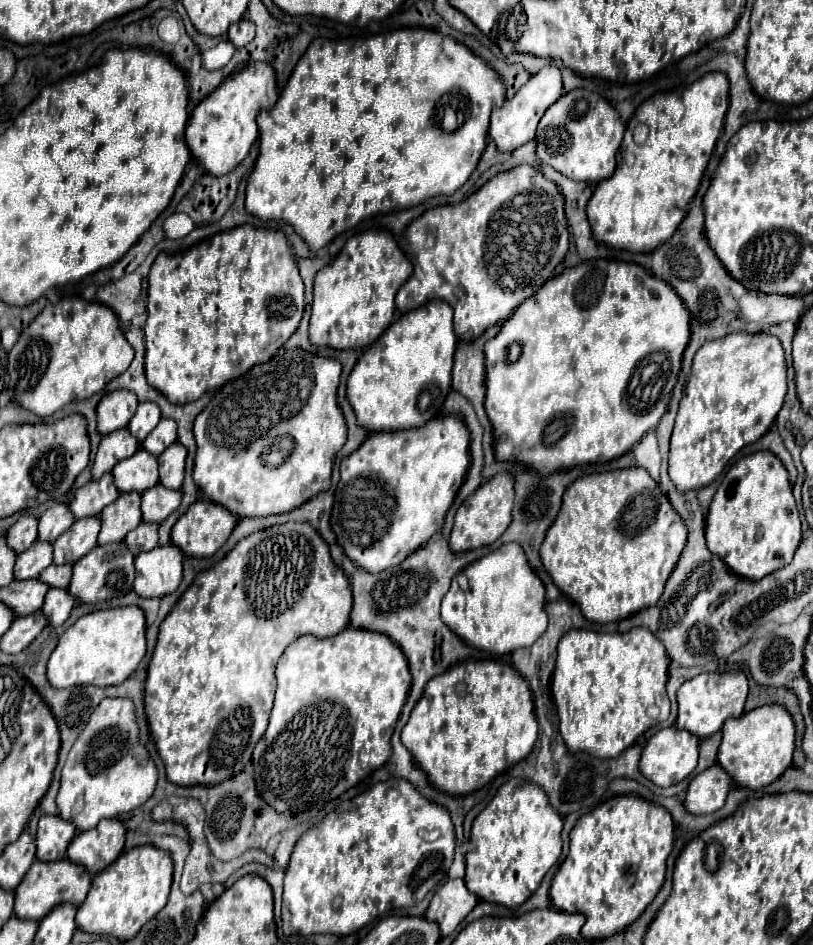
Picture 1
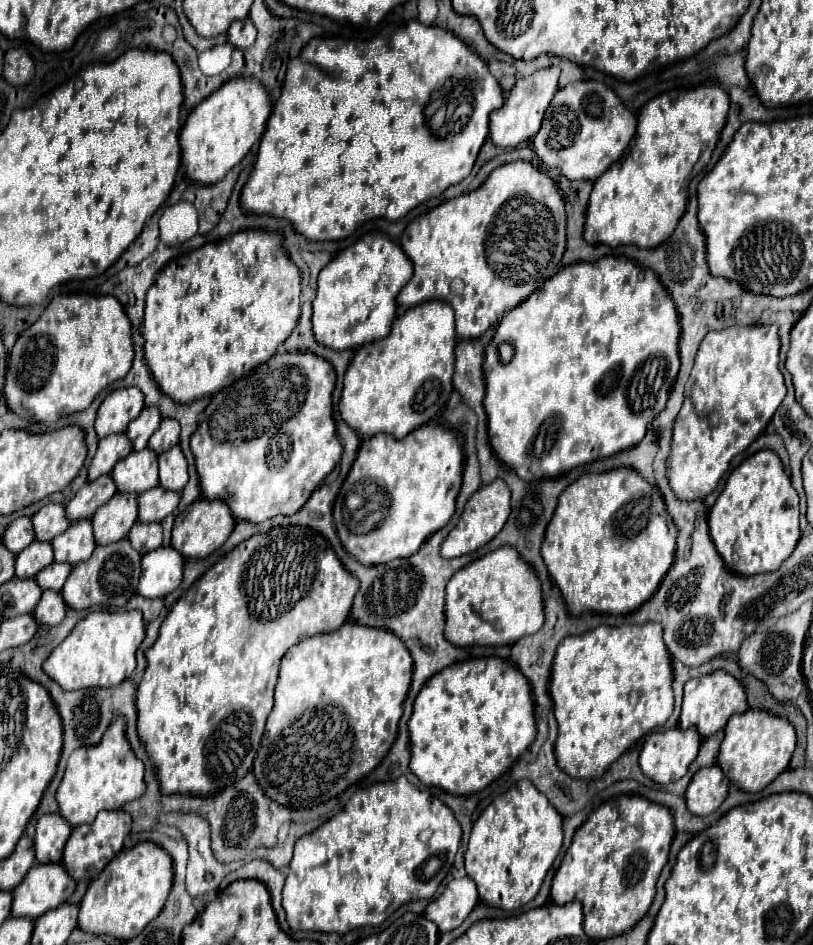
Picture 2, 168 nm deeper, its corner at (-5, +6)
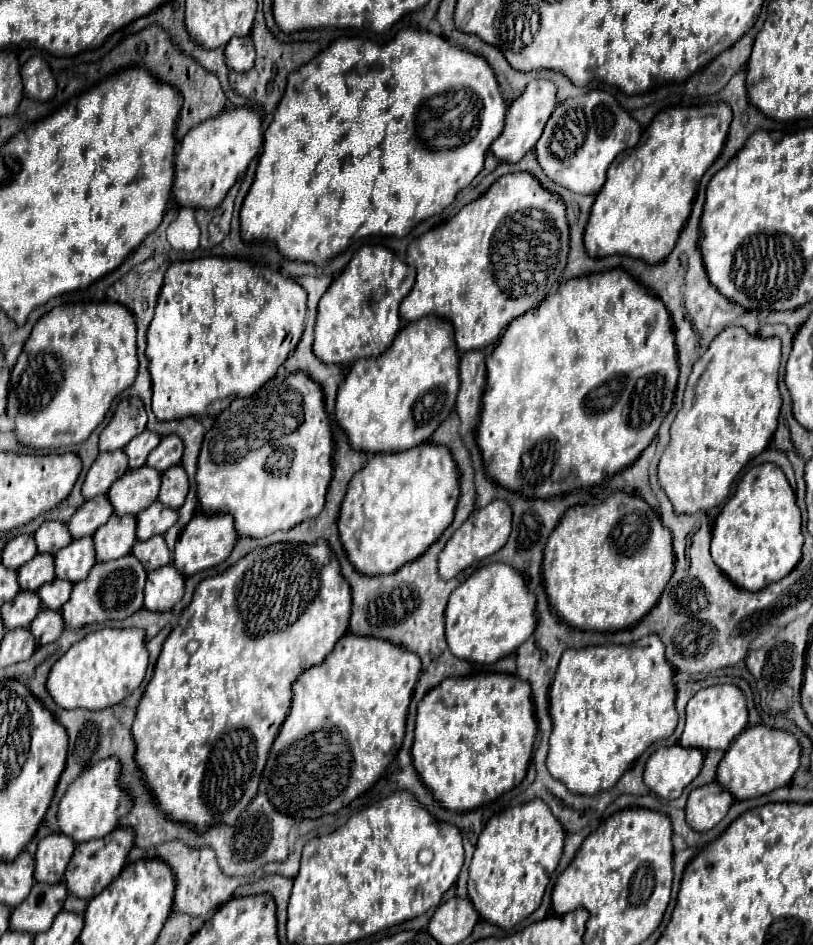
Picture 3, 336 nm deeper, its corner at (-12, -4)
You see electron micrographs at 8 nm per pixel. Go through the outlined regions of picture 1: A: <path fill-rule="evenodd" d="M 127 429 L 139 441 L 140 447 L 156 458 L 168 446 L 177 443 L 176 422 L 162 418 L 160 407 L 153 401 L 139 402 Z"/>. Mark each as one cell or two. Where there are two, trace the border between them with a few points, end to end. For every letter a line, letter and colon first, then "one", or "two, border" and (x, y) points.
A: two, border (163, 418), (151, 429), (140, 444)

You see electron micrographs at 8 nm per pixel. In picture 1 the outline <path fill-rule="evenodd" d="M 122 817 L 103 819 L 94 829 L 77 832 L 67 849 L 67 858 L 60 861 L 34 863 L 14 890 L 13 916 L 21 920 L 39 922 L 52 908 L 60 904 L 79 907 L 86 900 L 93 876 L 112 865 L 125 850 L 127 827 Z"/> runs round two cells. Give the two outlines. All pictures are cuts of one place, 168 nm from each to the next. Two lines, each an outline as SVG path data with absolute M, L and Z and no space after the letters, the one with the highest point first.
M122 817L103 819L94 829L77 832L67 849L68 860L82 865L90 876L96 876L100 871L107 869L125 850L127 827L123 823Z
M68 858L53 862L34 860L22 882L16 886L16 890L13 892L13 916L21 920L39 922L45 914L60 904L71 904L77 908L86 900L92 878L93 876L90 876L82 865L70 861Z

